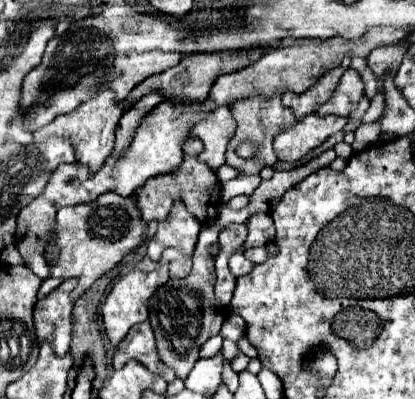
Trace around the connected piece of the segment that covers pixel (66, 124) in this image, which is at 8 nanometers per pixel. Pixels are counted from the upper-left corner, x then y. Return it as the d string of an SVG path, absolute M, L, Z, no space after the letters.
M104 86L98 92L98 96L82 102L70 114L62 114L62 116L54 118L50 124L46 124L44 128L36 130L34 140L42 142L42 140L52 138L52 136L70 138L70 142L74 144L74 150L76 150L76 160L80 164L88 164L90 172L98 172L98 168L104 164L104 160L114 150L114 134L116 134L116 126L118 126L118 120L120 120L122 114L124 114L124 110L122 110L122 106L118 106L114 90Z

